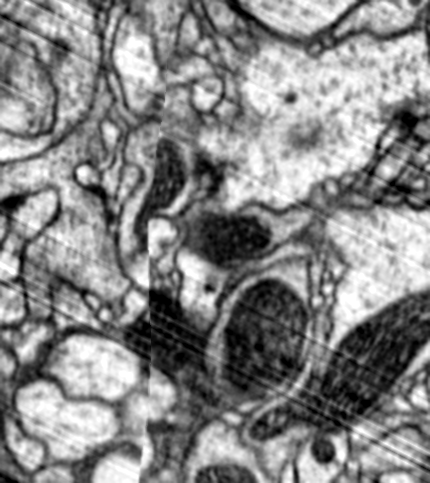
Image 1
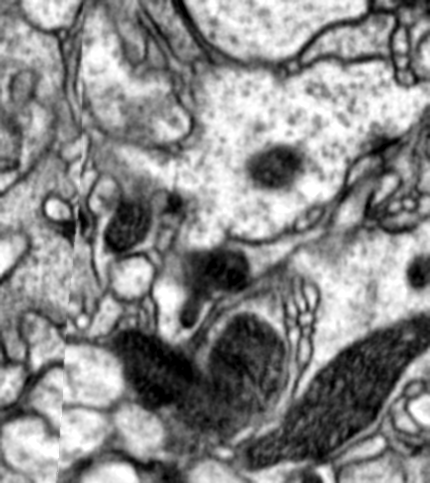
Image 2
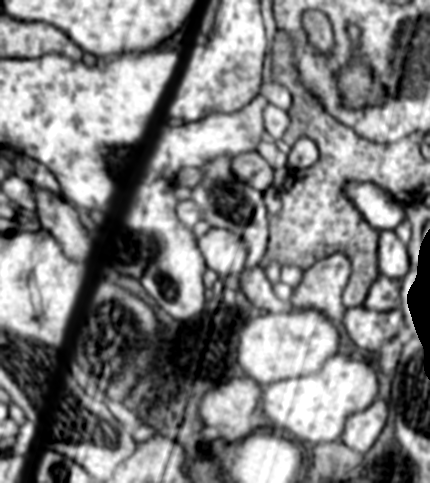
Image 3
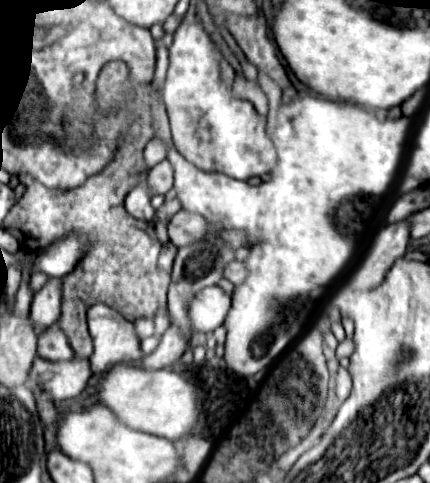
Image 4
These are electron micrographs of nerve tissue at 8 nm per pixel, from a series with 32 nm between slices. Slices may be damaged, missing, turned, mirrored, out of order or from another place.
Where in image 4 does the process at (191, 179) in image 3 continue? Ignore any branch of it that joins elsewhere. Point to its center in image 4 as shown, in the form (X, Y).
(236, 239)

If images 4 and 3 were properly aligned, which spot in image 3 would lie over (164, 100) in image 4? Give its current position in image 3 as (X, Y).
(266, 45)

